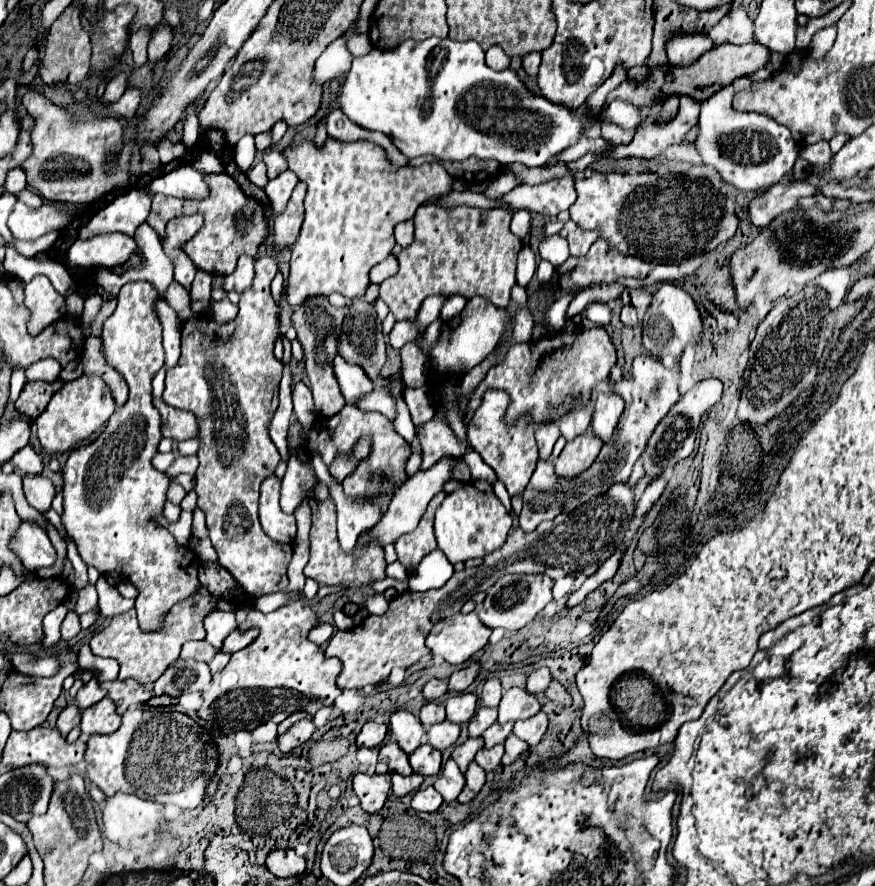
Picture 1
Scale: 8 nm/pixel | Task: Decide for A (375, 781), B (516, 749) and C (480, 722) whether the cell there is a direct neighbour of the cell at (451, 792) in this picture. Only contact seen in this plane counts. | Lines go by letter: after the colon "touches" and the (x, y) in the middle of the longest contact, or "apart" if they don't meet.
A: apart
B: apart
C: apart

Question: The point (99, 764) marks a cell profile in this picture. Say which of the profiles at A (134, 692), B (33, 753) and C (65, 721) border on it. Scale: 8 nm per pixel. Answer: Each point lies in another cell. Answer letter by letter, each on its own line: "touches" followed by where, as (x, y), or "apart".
A: touches (131, 706)
B: touches (86, 749)
C: apart

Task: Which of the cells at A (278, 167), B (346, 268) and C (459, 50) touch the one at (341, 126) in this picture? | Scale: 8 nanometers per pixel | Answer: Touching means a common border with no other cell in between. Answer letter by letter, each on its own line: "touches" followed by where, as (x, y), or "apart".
A: apart
B: touches (372, 143)
C: touches (373, 130)

